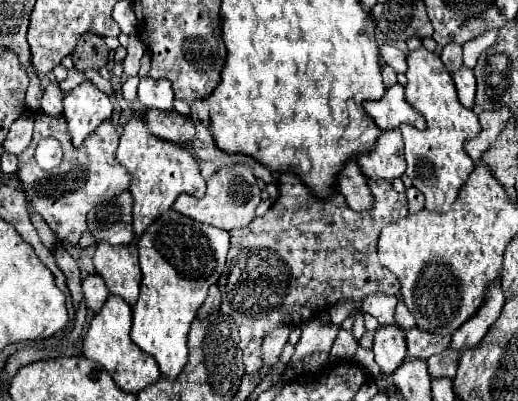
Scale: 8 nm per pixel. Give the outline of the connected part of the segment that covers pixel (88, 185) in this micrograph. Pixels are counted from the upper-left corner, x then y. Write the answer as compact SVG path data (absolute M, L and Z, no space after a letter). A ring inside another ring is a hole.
M41 112L35 118L35 130L33 140L29 148L19 156L19 180L23 182L23 190L27 196L27 202L33 210L37 210L43 220L49 224L49 228L57 234L61 242L77 244L81 234L85 232L85 218L91 208L101 204L103 200L109 200L121 192L125 192L131 184L129 172L115 160L115 150L119 144L119 136L115 134L115 128L111 120L105 120L93 134L87 136L85 144L81 148L75 148L69 140L65 120L63 116L51 118L41 116ZM41 138L57 138L63 146L63 162L53 170L43 170L35 162L33 154Z

